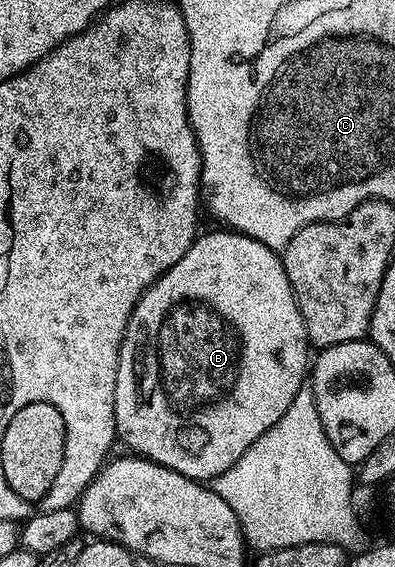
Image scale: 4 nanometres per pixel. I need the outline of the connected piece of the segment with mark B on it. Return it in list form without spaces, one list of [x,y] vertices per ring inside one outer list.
[[[215,228],[212,234],[200,233],[195,243],[153,283],[137,300],[119,349],[117,364],[117,392],[115,393],[115,433],[120,443],[128,446],[140,458],[148,458],[150,462],[161,464],[173,472],[181,472],[181,476],[193,478],[196,482],[206,483],[215,479],[221,472],[228,470],[233,463],[241,460],[245,448],[257,440],[281,416],[285,416],[285,408],[293,404],[299,390],[305,384],[309,374],[309,343],[305,332],[305,320],[301,316],[301,308],[295,299],[293,288],[289,284],[289,276],[285,274],[282,257],[271,250],[261,240],[250,238],[230,228]]]

